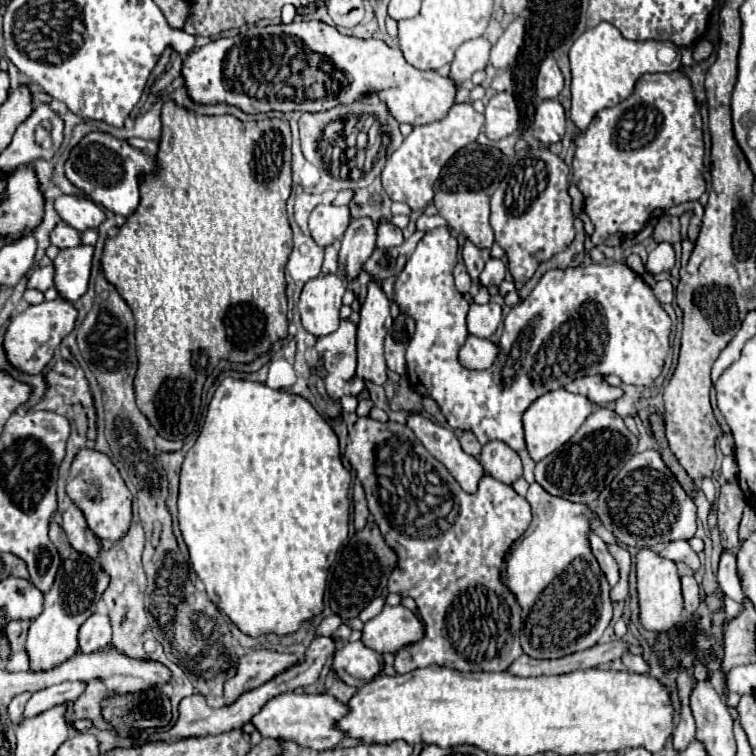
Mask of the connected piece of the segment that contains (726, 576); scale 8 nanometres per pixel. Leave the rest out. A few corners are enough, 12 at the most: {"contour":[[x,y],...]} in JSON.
{"contour":[[722,552],[716,580],[726,596],[744,600],[736,556]]}

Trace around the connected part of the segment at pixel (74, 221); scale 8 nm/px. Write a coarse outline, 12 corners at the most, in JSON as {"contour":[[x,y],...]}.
{"contour":[[62,194],[54,208],[80,232],[98,228],[104,210],[90,198]]}

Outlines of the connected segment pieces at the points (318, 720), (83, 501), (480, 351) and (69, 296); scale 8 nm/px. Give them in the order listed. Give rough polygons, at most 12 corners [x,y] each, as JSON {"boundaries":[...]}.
{"boundaries":[[[286,692],[252,718],[262,736],[314,750],[346,734],[348,706]],[[82,448],[66,492],[88,528],[116,542],[132,494],[112,460]],[[468,336],[460,348],[460,364],[486,370],[498,356],[488,338]],[[94,246],[60,250],[54,286],[76,302],[86,294]]]}

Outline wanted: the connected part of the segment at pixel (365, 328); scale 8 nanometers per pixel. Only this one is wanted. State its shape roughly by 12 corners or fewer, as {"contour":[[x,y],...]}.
{"contour":[[380,280],[368,284],[358,322],[356,376],[386,382],[384,336],[392,326]]}

